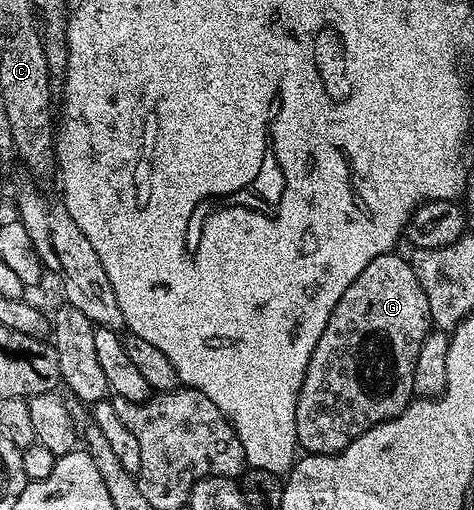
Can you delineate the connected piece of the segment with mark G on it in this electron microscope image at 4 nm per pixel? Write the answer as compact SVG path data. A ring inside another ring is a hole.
M397 254L375 257L375 261L371 261L371 265L367 265L351 285L347 285L347 293L339 297L339 305L335 305L331 321L327 321L327 329L323 329L319 345L315 345L315 353L311 353L295 409L297 442L302 452L338 455L347 449L352 439L367 433L367 429L399 417L414 398L415 361L423 341L429 336L431 320L427 293L423 293L419 277L415 277L412 262Z

